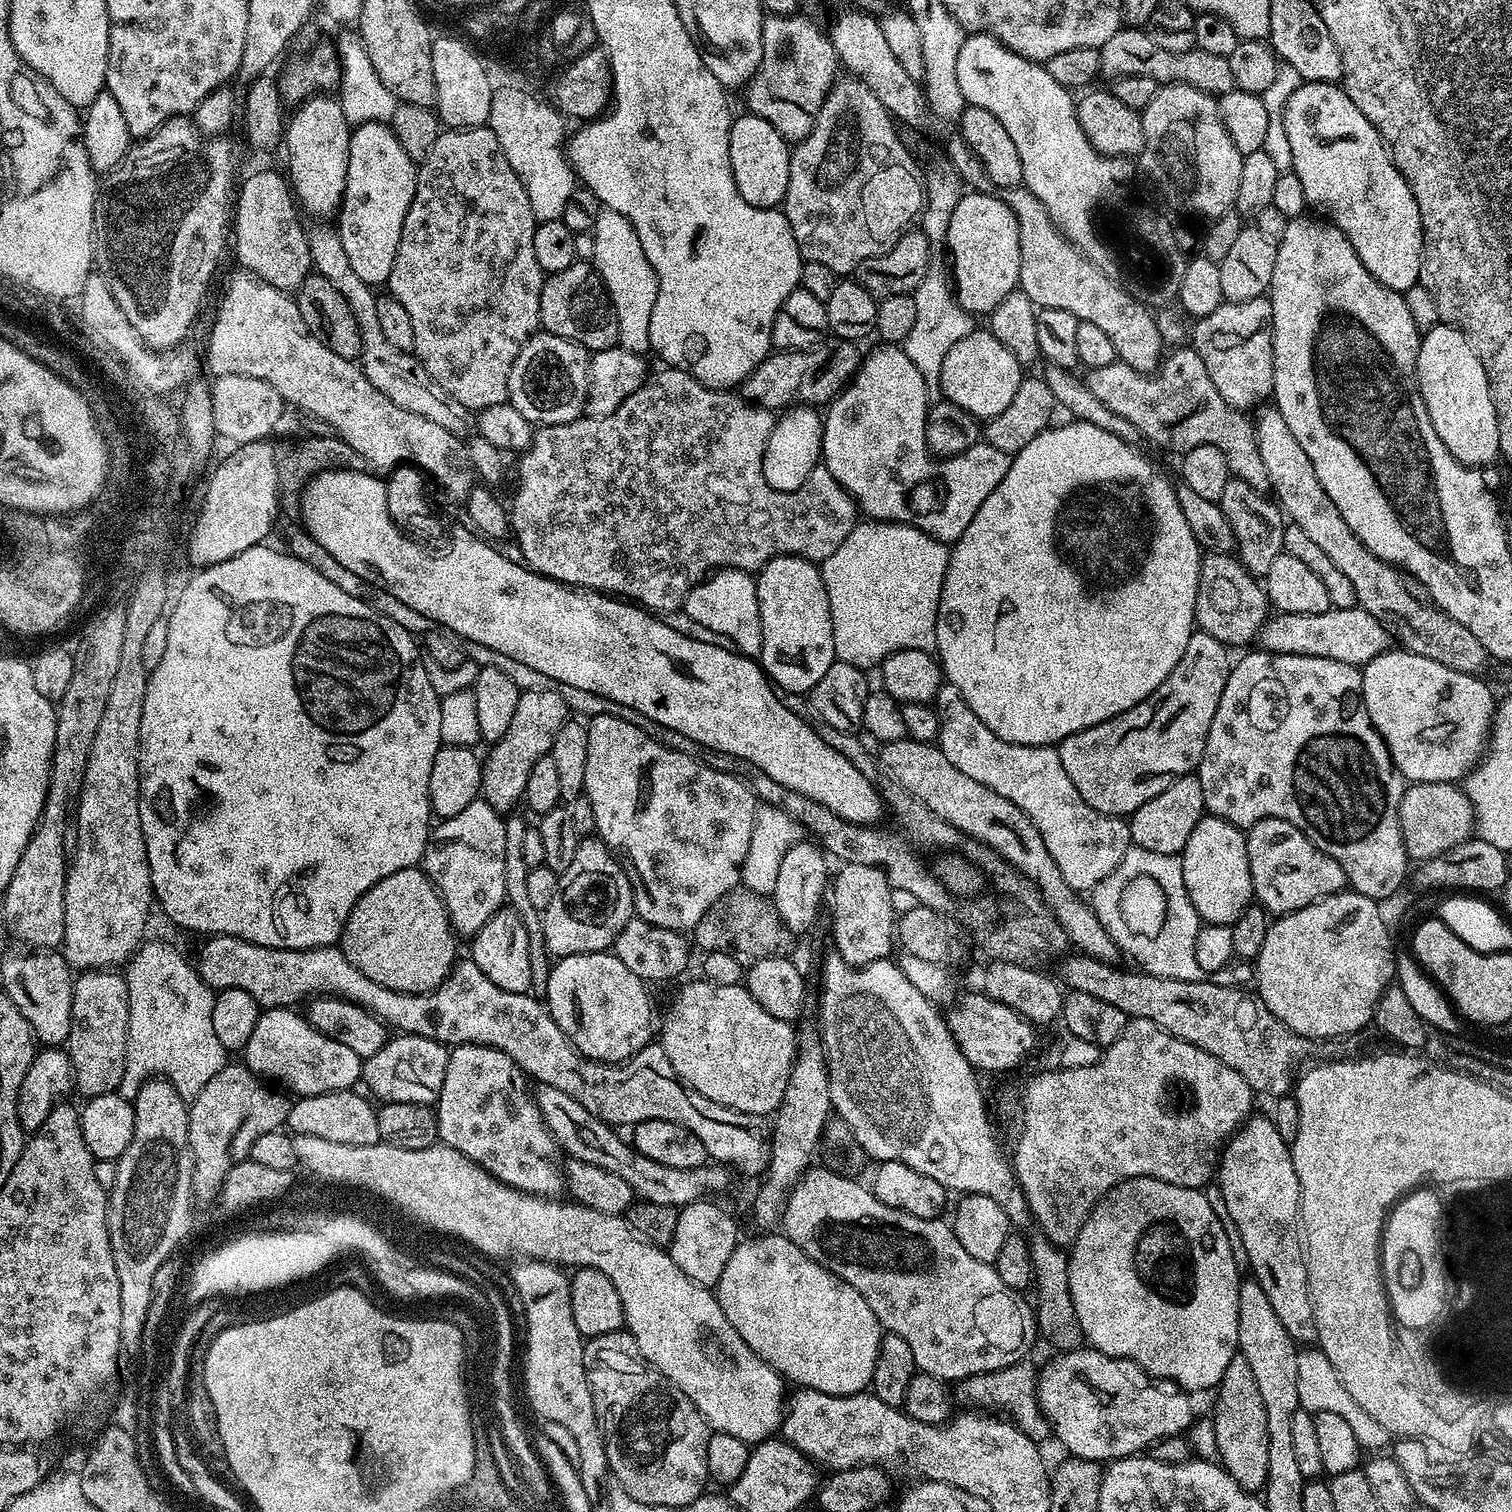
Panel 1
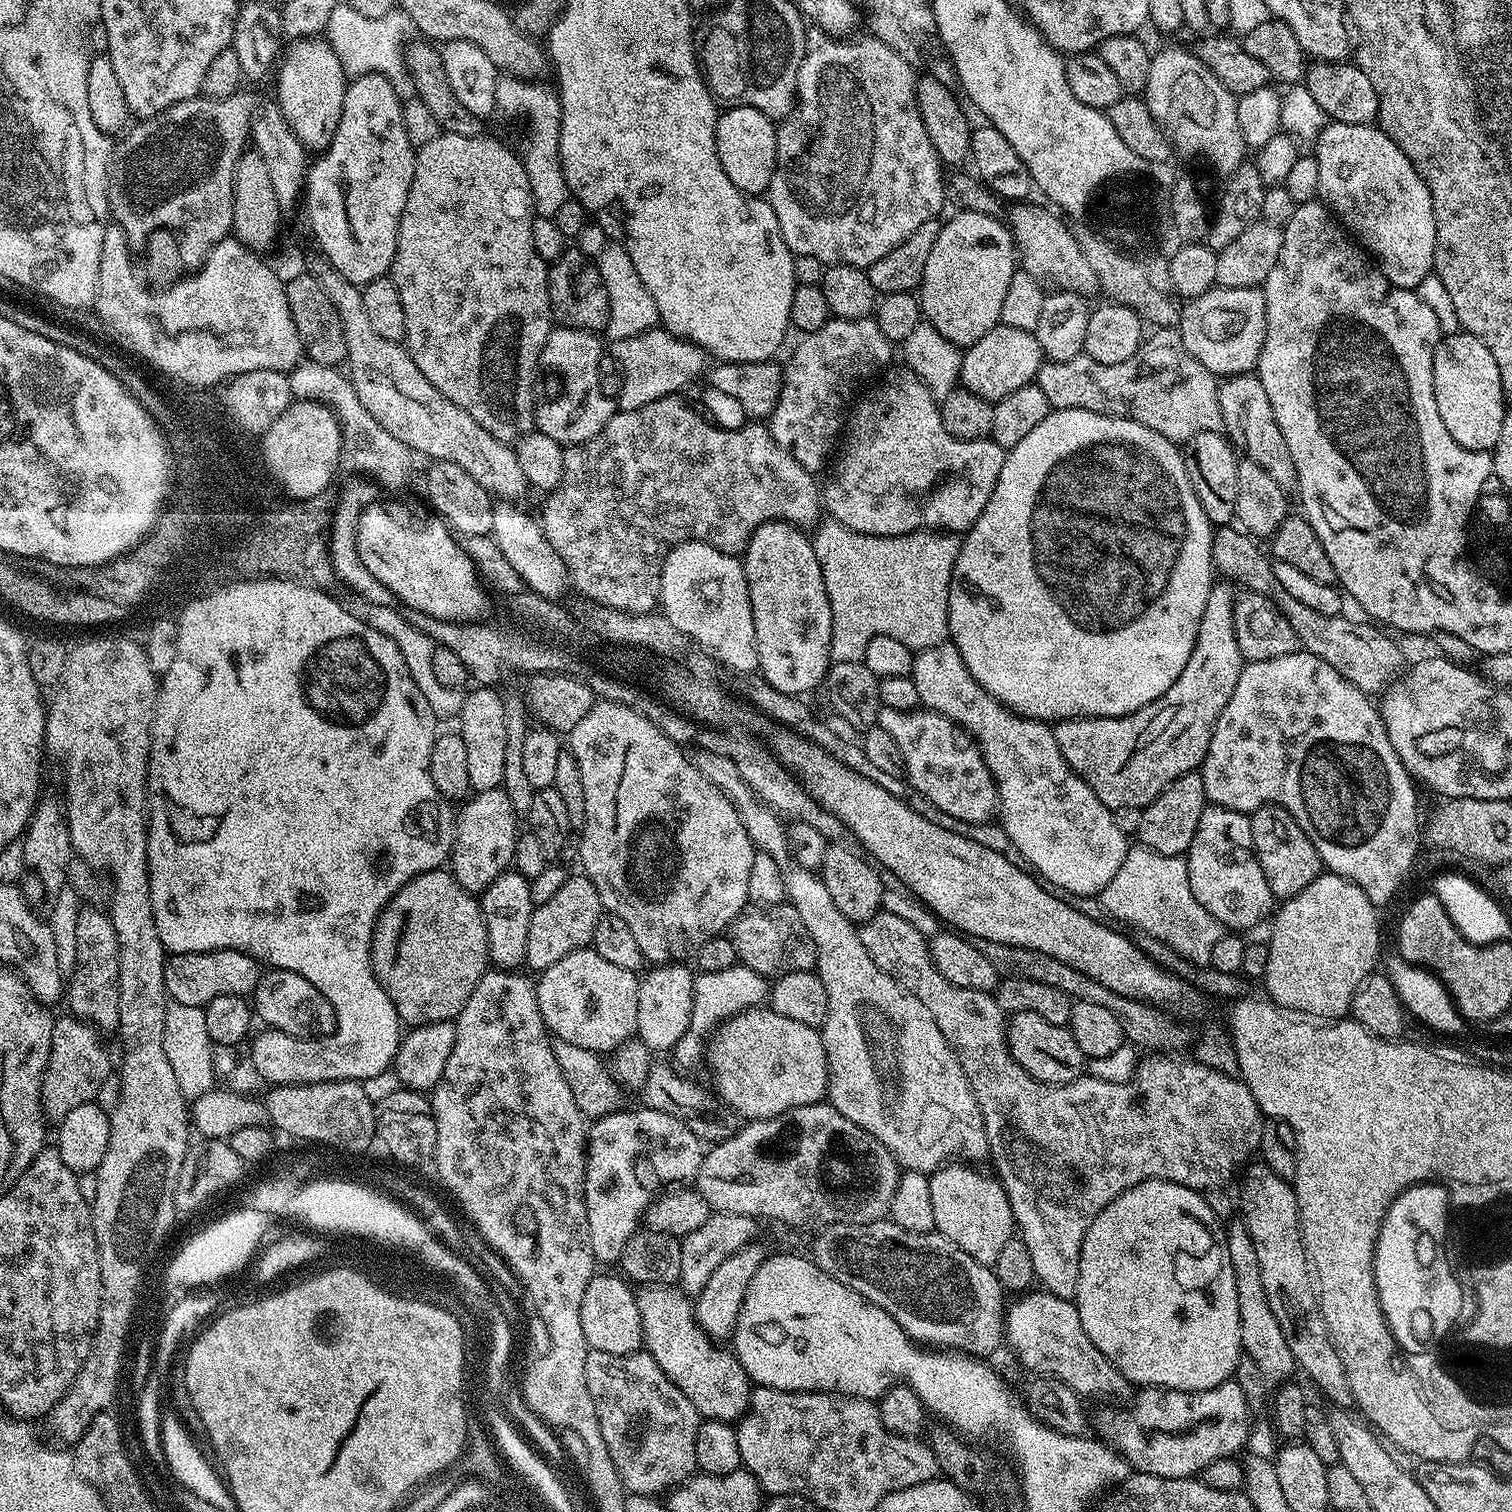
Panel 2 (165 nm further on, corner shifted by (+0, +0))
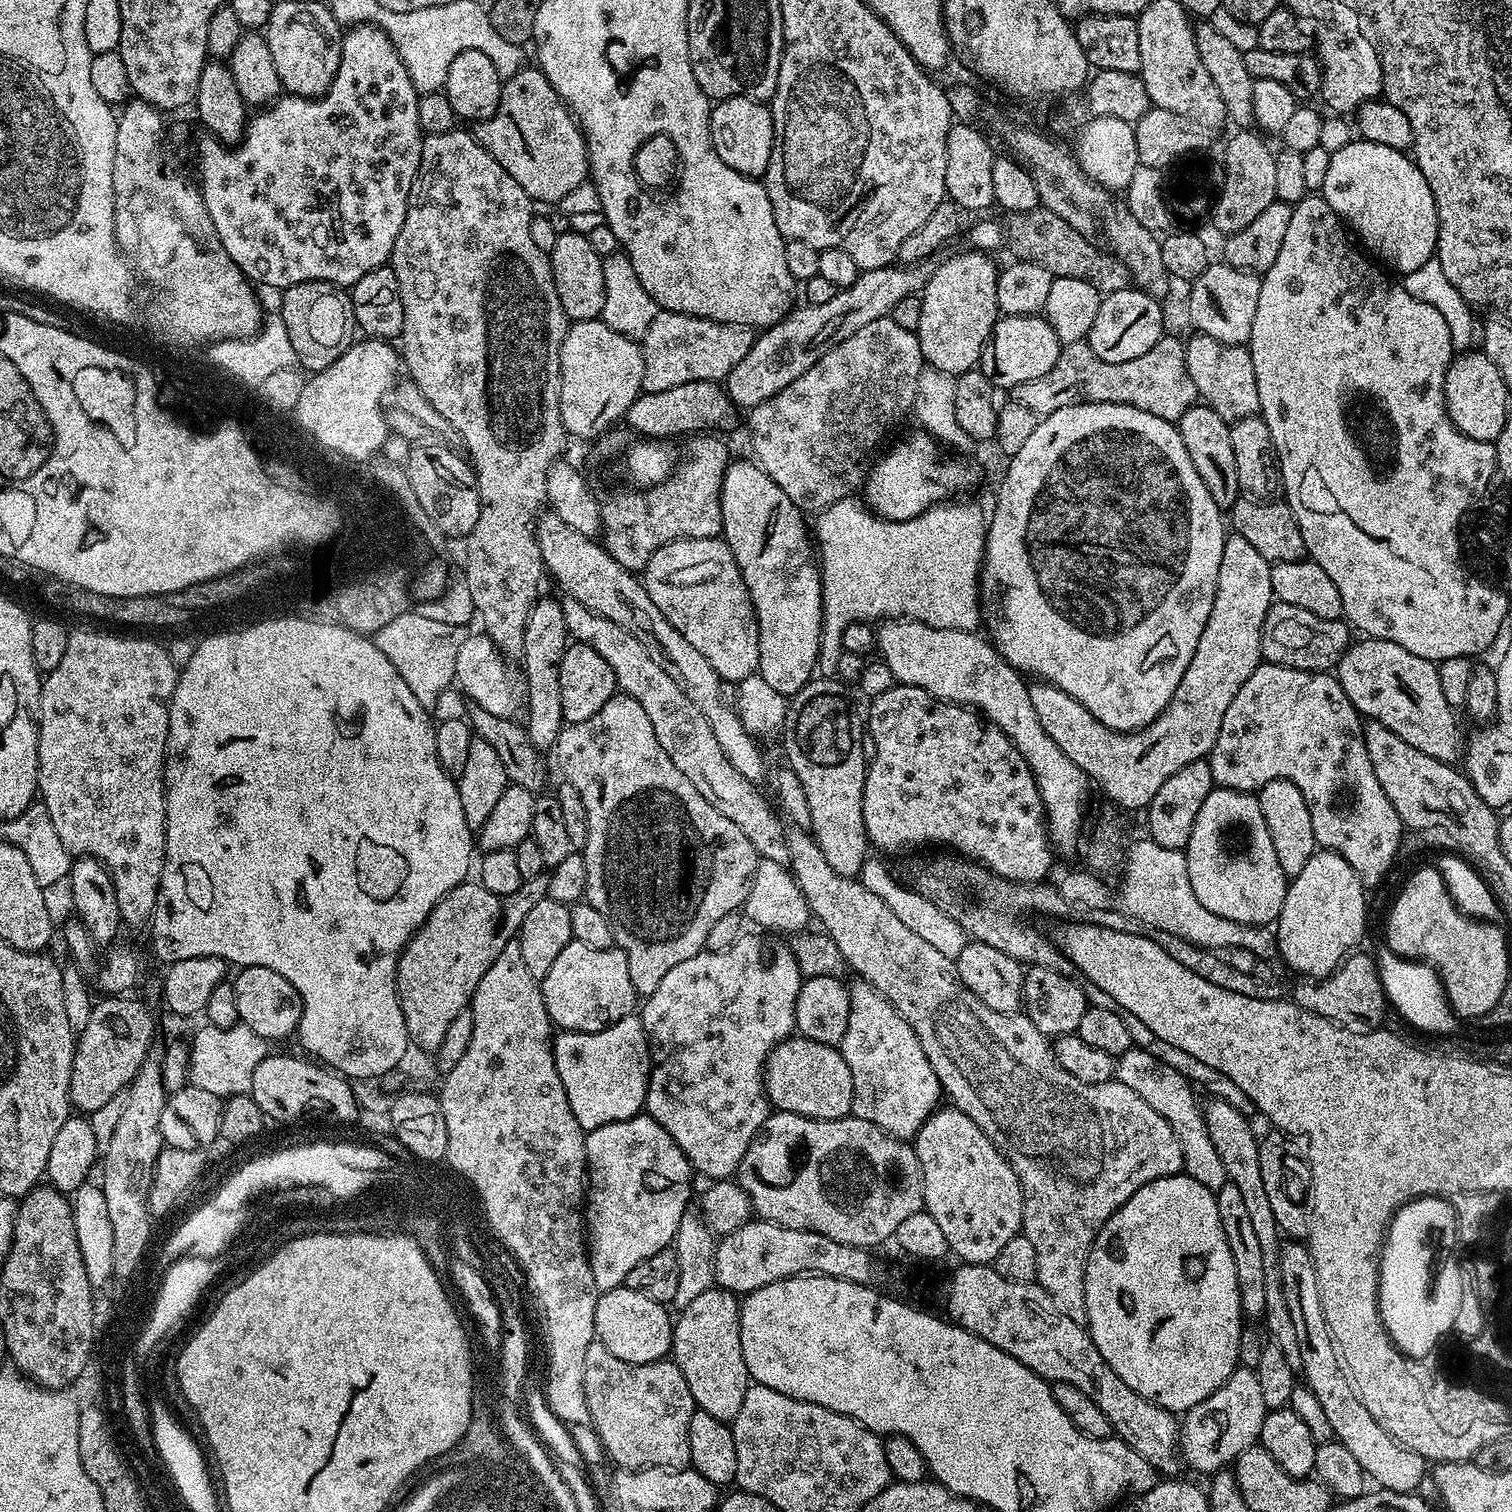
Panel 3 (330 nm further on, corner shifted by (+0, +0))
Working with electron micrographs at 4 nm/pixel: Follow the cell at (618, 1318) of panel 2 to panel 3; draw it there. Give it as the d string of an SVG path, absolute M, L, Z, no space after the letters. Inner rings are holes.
M626 1287L601 1291L594 1306L594 1326L596 1340L622 1362L645 1364L665 1359L672 1350L673 1317L668 1317L669 1309L654 1298L646 1298L638 1290Z

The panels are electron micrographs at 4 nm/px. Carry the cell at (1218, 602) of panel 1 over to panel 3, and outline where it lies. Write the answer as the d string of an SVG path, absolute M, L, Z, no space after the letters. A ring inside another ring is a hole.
M1274 602L1268 608L1260 631L1260 654L1267 663L1281 664L1283 668L1297 668L1303 672L1328 672L1339 664L1350 646L1350 628L1343 619L1323 620L1302 606Z

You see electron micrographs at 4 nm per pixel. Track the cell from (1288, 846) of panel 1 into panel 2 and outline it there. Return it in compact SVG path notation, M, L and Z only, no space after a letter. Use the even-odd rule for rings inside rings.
M1264 804L1251 813L1252 821L1252 847L1256 849L1256 857L1262 866L1262 874L1266 874L1266 882L1270 886L1273 897L1281 901L1291 900L1316 877L1321 875L1322 865L1318 850L1306 838L1302 826L1294 822L1287 810L1277 804Z

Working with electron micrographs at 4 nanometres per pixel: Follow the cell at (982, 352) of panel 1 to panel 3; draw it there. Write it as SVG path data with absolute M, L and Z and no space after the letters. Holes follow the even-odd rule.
M1001 315L996 325L992 327L992 334L986 349L987 375L997 389L1017 388L1022 382L1030 382L1050 371L1054 362L1058 362L1061 347L1058 334L1054 334L1054 330L1043 315Z

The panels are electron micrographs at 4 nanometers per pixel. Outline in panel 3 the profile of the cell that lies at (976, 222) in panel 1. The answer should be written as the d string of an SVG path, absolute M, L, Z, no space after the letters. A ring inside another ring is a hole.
M967 250L937 263L920 296L920 321L915 333L920 340L924 363L948 378L971 372L985 355L992 327L998 319L996 277L998 264L987 252Z

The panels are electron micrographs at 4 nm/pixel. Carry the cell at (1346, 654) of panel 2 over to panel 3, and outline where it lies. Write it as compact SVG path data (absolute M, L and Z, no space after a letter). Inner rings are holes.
M1360 638L1344 651L1334 672L1361 717L1386 726L1422 754L1452 762L1461 755L1466 736L1460 733L1436 668L1433 661L1418 658L1418 654L1410 654L1410 650L1389 640Z

